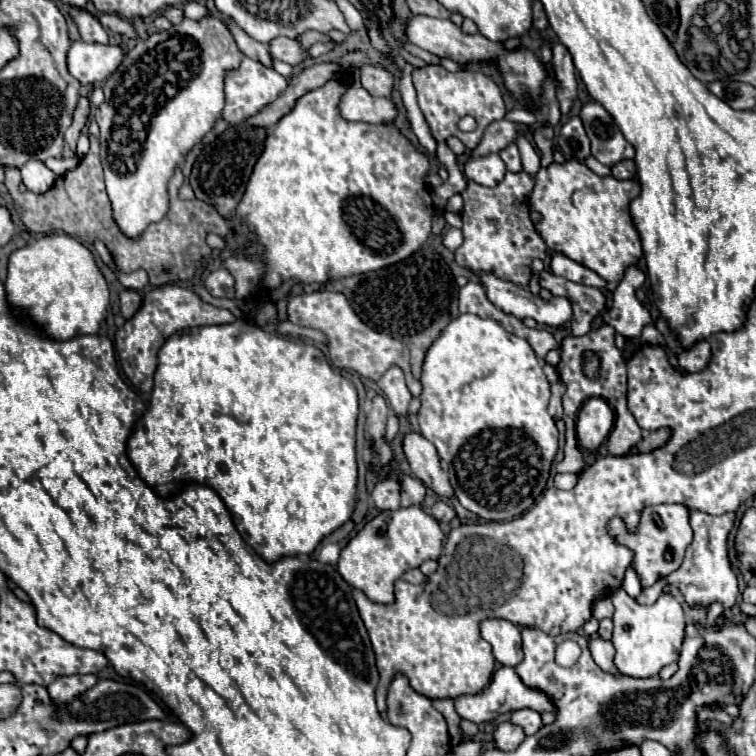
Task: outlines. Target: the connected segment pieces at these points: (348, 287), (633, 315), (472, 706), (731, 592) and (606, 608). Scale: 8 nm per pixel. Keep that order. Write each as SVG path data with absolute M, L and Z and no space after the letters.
M420 249L404 261L372 273L330 281L324 287L344 293L366 325L398 337L408 347L414 379L420 379L424 355L430 345L440 337L448 323L460 315L458 285L454 281L454 275L446 261L430 249Z
M630 265L612 291L612 305L604 315L604 321L612 325L624 337L640 337L640 331L652 323L650 311L636 299L636 291L644 285L646 275L640 265Z
M500 667L494 677L492 677L492 683L488 685L488 689L484 689L482 693L476 693L476 695L460 695L454 699L454 705L456 705L456 711L462 719L468 719L468 721L474 721L474 723L482 723L482 721L492 721L494 717L502 715L502 713L508 713L508 711L516 711L516 709L534 709L538 713L556 713L556 707L554 707L554 701L540 689L532 689L528 685L522 683L522 679L518 677L518 673L512 669L512 667Z
M690 511L690 525L694 529L694 541L686 549L686 557L682 565L666 577L670 585L676 585L680 593L684 595L684 601L688 605L702 603L710 605L714 601L722 601L726 607L732 607L738 597L738 579L728 559L728 535L734 529L736 513L724 513L718 517L712 517L708 513Z
M602 597L602 599L598 599L598 601L594 603L592 615L594 615L598 621L605 618L612 618L614 609L611 609L611 602L607 602L607 597Z

